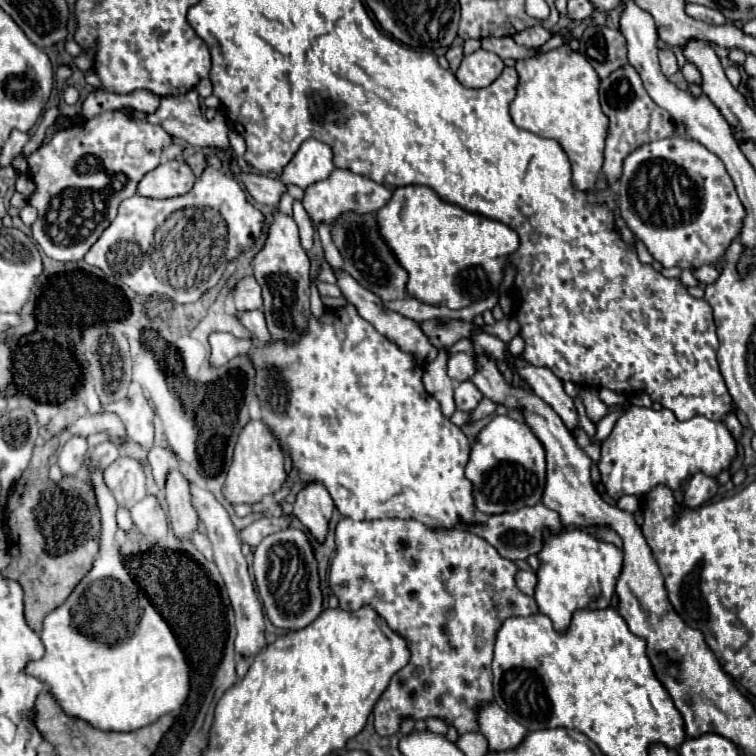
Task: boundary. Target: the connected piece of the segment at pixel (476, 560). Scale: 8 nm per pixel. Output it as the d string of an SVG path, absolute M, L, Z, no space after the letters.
M343 518L335 528L335 544L337 552L331 560L329 586L339 596L339 606L357 610L369 604L393 630L409 638L411 660L391 678L391 684L373 710L377 734L397 734L405 718L439 718L453 726L459 736L465 732L479 732L477 706L481 702L493 702L491 660L495 636L507 618L533 616L539 612L537 602L525 596L515 584L519 572L517 564L503 558L485 538L469 530L453 528L453 532L433 532L417 520L355 522Z

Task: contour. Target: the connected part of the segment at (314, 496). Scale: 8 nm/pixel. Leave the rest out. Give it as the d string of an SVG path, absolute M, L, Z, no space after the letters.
M313 480L313 482L305 482L303 490L297 494L293 504L293 514L303 522L311 538L321 542L327 534L327 522L333 514L333 508L335 504L327 488L321 482Z

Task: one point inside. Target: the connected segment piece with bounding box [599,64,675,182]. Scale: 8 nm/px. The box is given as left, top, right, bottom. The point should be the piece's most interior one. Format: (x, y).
(634, 119)

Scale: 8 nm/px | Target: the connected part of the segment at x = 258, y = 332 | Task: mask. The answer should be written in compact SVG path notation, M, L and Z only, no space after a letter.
M243 310L243 312L237 312L235 316L261 342L261 346L269 346L271 336L265 326L265 318L263 318L261 310Z

